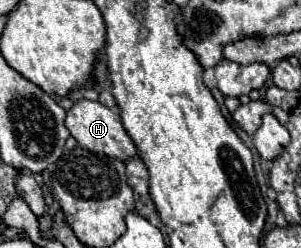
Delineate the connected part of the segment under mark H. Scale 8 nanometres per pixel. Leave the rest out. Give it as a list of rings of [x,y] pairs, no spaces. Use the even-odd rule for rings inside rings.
[[[92,100],[74,102],[72,108],[66,112],[66,128],[76,138],[76,142],[90,152],[100,152],[100,154],[106,154],[106,156],[118,158],[118,160],[136,156],[136,146],[134,146],[132,138],[128,136],[128,132],[124,130],[120,114],[106,108],[100,102],[92,102]]]

